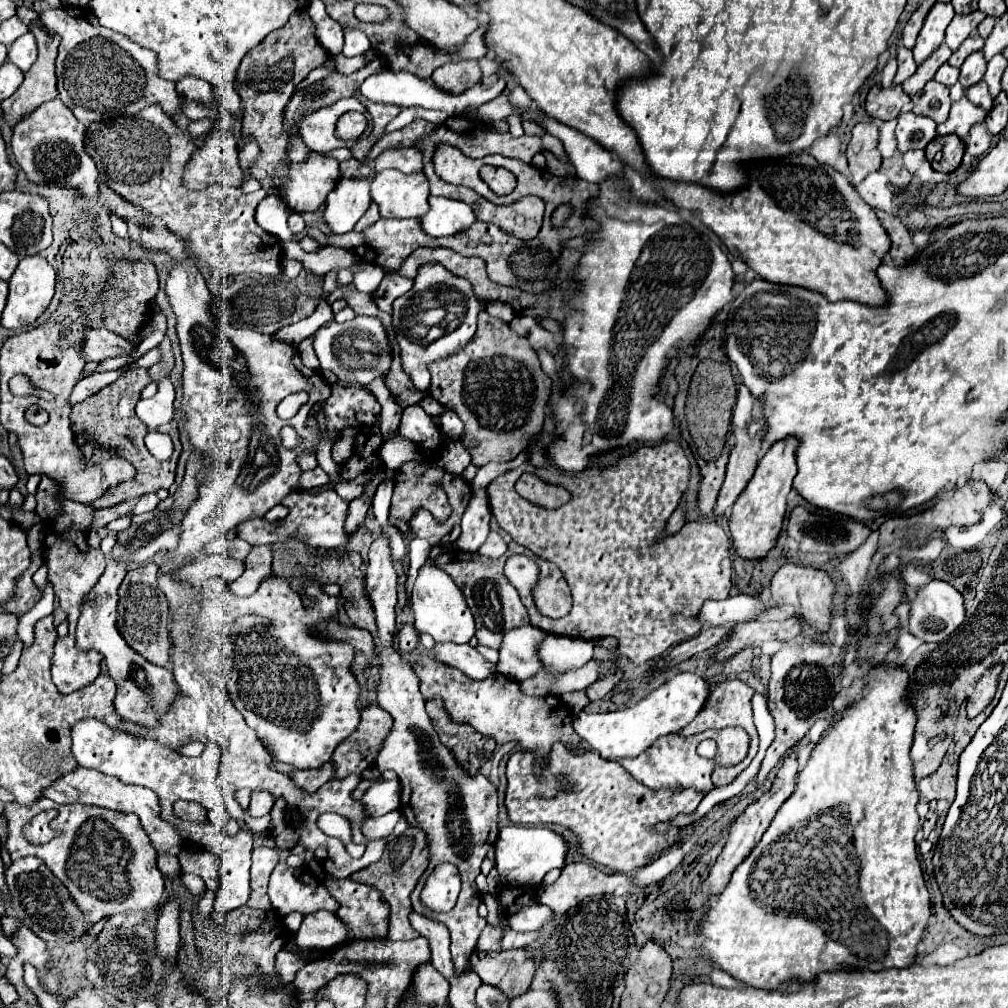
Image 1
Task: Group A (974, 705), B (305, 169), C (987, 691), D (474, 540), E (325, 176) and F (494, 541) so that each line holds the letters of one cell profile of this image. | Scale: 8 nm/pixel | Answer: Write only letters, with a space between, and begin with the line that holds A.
A C
B E
D
F

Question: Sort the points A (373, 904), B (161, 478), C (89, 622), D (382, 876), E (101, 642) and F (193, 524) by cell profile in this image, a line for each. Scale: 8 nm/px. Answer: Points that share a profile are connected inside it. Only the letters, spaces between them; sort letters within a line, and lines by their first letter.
A
B
C E
D
F

